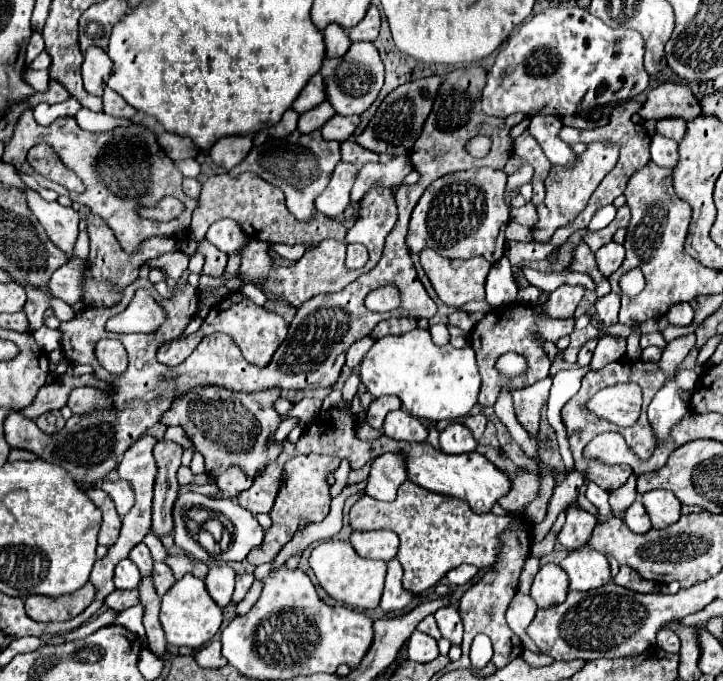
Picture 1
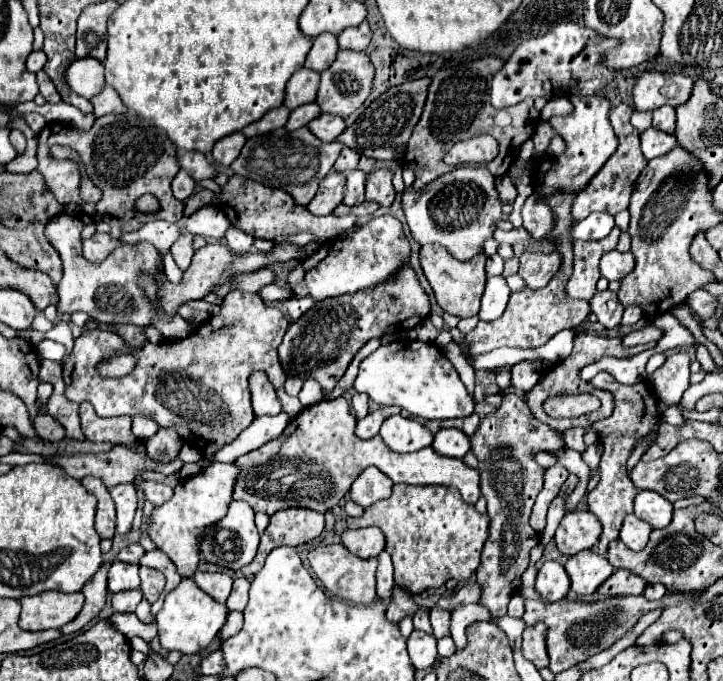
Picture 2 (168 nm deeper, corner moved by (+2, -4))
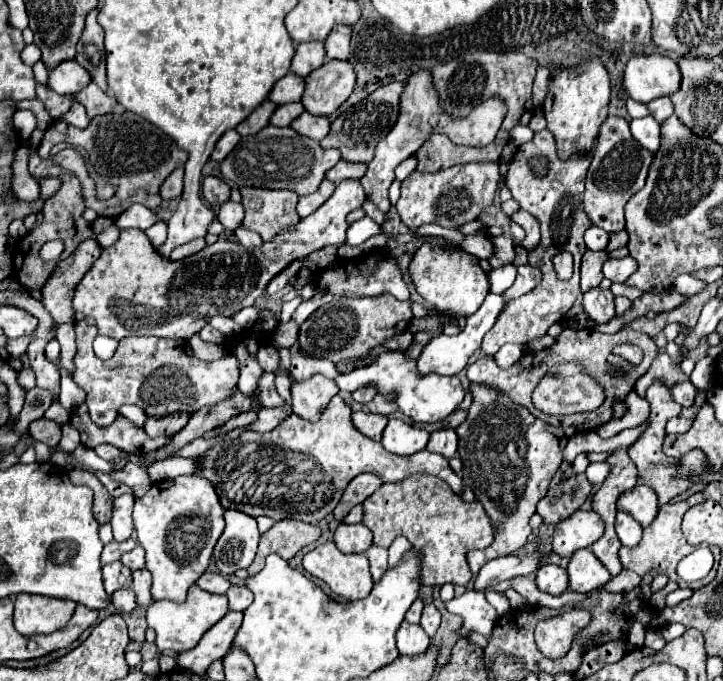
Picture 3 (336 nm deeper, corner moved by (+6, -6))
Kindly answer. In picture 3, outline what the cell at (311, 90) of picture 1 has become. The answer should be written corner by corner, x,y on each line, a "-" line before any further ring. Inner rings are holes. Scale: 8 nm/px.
288,73
284,79
280,79
276,83
276,87
272,89
270,93
270,101
276,103
276,105
286,105
286,103
294,103
294,101
300,101
302,95
304,95
304,79
296,73

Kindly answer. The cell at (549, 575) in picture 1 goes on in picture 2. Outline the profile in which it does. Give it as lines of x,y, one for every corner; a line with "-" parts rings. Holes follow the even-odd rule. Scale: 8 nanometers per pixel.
544,561
544,565
538,569
536,577
536,591
542,595
542,599
554,603
568,595
568,575
564,567
558,561

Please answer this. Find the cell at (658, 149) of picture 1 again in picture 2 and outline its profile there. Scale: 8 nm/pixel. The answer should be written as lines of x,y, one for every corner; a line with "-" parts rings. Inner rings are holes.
648,127
646,131
642,131
640,141
642,141
642,153
646,159
666,155
676,145
674,133
664,133
656,127

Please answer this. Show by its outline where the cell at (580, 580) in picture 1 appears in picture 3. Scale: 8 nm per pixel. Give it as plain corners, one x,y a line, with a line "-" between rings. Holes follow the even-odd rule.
580,549
570,557
570,563
566,567
570,577
570,589
578,593
590,593
610,581
608,569
596,559
596,555
590,549

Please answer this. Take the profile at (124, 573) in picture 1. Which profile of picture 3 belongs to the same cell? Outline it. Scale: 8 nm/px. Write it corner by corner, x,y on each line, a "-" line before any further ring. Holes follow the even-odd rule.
120,561
104,565
102,573
104,573
104,589
108,595
132,585
132,571
128,567
124,567

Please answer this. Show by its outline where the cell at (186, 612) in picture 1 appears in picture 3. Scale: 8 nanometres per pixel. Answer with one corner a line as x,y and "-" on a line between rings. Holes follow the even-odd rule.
192,585
188,589
188,597
184,603
174,603
174,601
154,601
148,605
146,611
146,621
148,627
156,631
156,645
160,651
188,651
198,645
202,635
216,625
224,615
228,613
228,599
226,595
214,595
206,593
200,587

